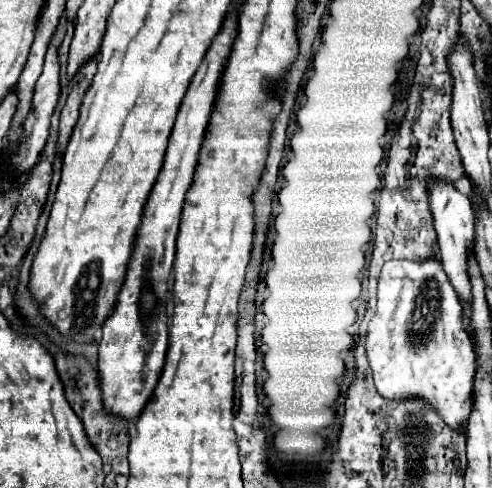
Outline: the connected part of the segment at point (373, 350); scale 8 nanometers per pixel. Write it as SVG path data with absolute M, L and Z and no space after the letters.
M437 257L423 261L397 261L385 263L379 277L379 301L377 313L367 329L367 359L373 369L377 391L387 399L421 397L429 401L443 421L453 427L465 427L471 413L471 393L475 375L475 353L473 343L463 329L463 307Z

